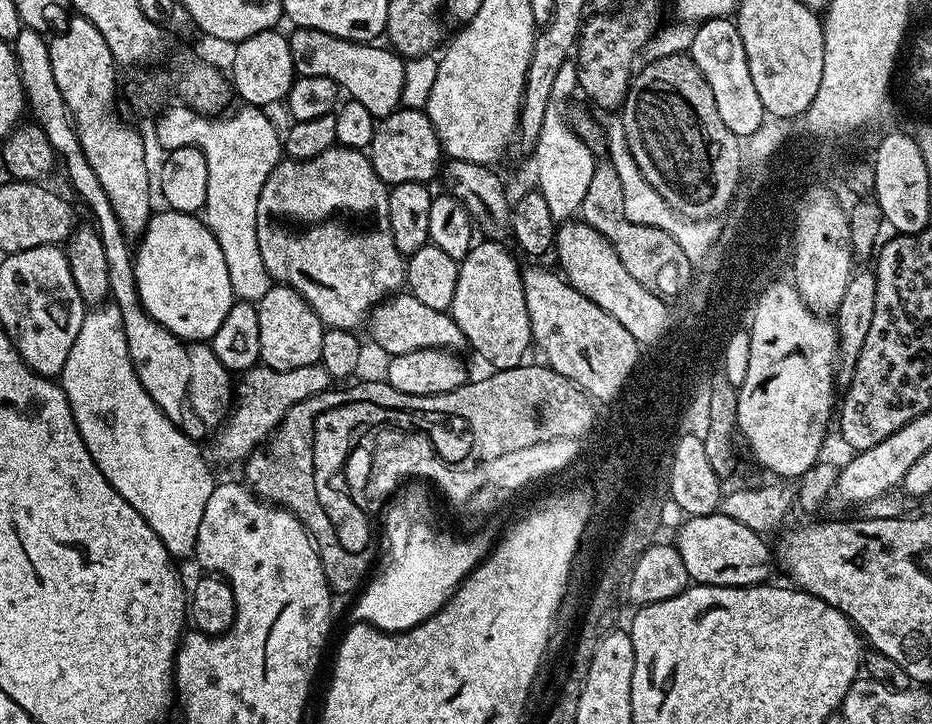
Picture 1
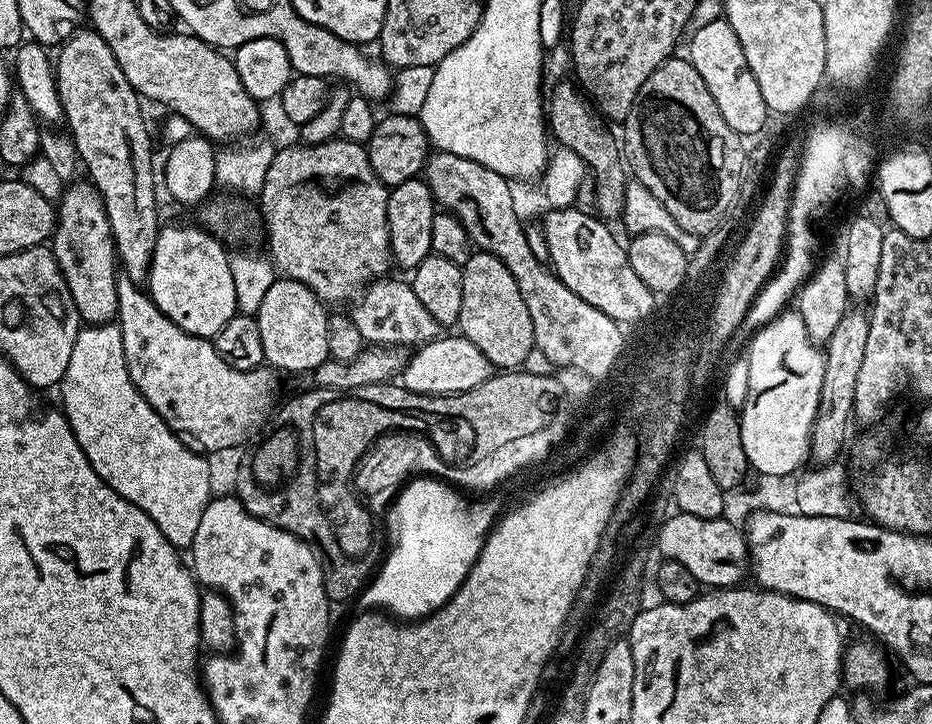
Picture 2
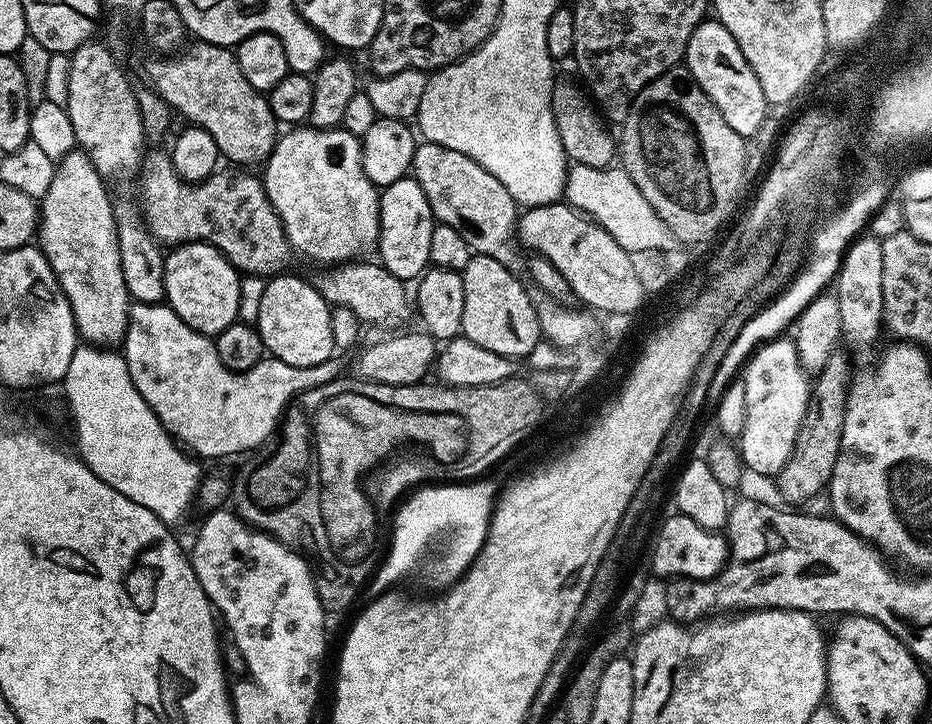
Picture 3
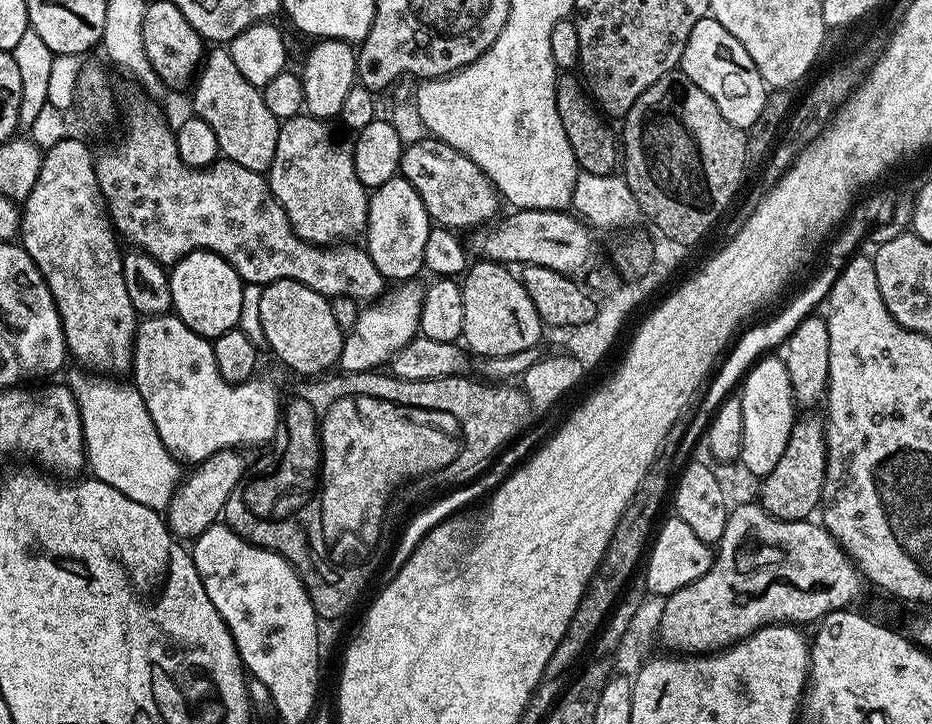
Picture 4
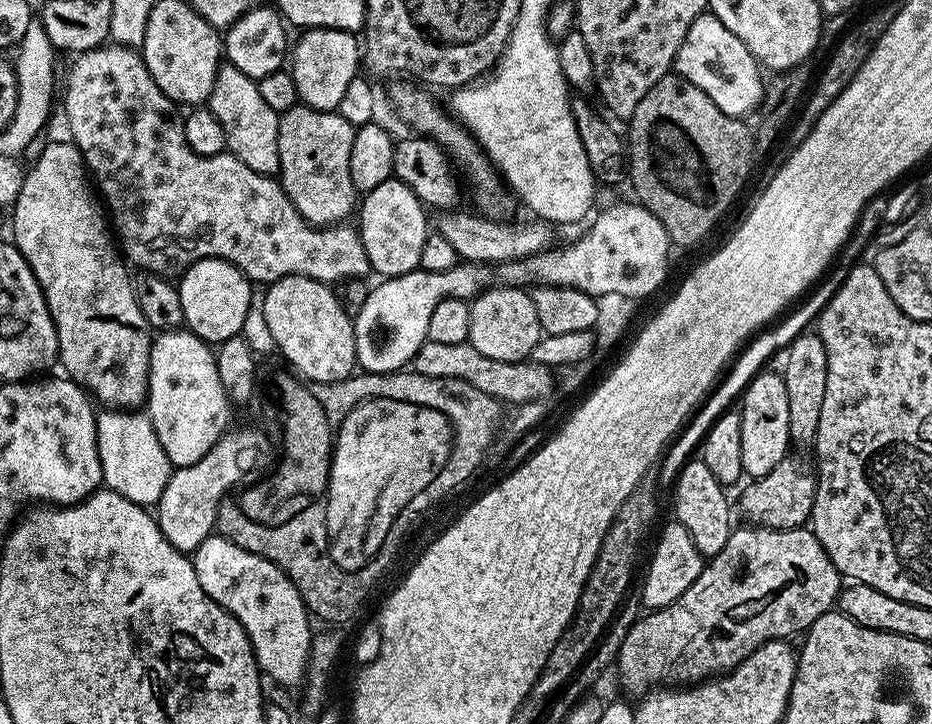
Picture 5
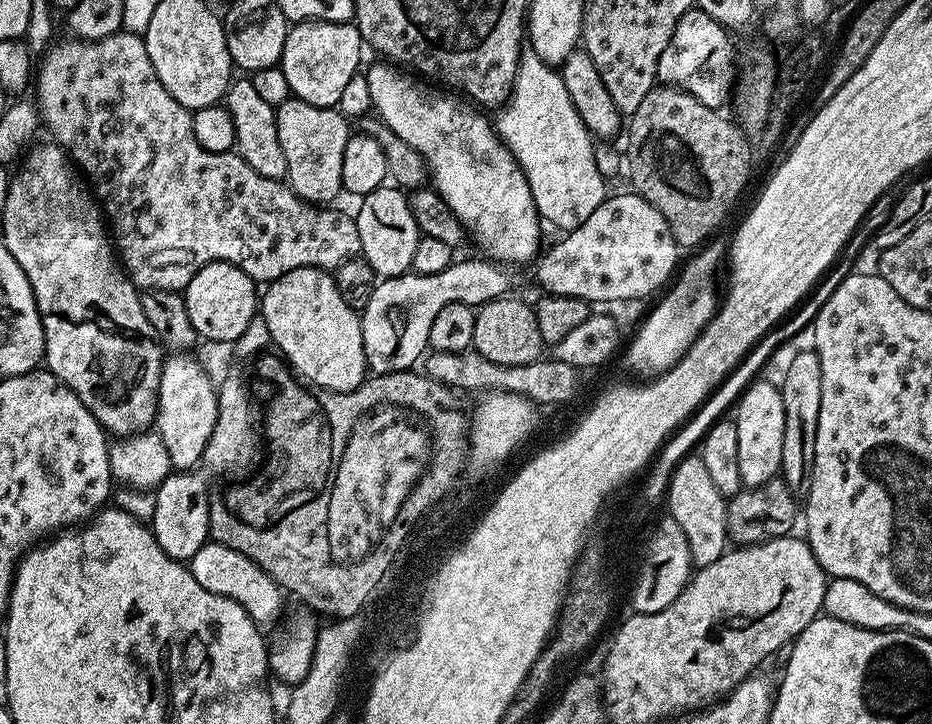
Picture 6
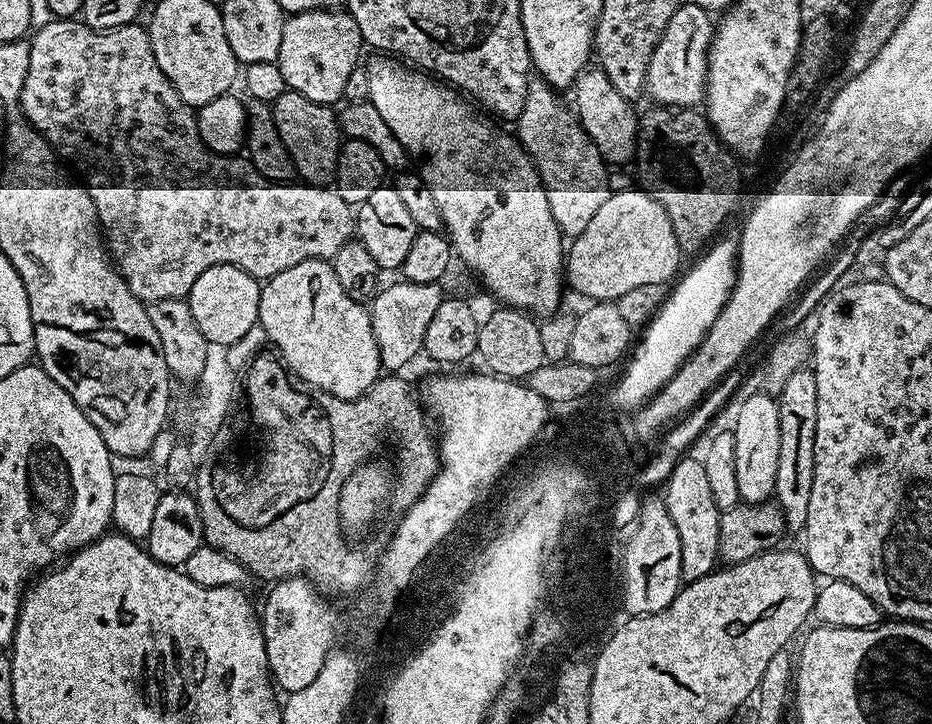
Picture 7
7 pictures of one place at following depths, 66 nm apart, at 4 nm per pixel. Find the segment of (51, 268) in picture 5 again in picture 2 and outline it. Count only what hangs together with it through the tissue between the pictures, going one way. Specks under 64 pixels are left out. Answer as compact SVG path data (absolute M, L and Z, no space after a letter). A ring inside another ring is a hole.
M72 182L63 190L56 209L56 231L50 237L52 256L58 262L62 274L66 278L66 286L70 286L70 294L74 298L74 306L78 310L81 321L85 325L107 324L116 320L118 310L118 257L116 243L112 237L110 218L104 209L100 193L90 182Z

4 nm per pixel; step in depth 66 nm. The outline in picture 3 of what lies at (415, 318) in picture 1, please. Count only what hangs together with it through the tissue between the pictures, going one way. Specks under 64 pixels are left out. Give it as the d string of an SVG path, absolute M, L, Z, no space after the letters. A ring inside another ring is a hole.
M361 258L355 262L325 267L317 271L320 273L314 277L315 286L329 306L346 306L346 310L354 310L361 325L373 324L376 328L388 328L384 330L399 329L399 324L414 312L409 289L407 292L404 289L407 288L405 281L394 278L394 274L387 272L383 264L368 262Z

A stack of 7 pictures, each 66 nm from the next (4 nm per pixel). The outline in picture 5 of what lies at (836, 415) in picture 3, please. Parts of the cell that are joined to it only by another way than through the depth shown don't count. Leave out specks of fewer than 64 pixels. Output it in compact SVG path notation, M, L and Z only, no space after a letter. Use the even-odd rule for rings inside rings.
M785 456L774 470L770 470L770 474L749 479L748 485L741 487L738 505L749 525L758 528L803 528L811 521L816 478L813 469L795 460L794 456Z

